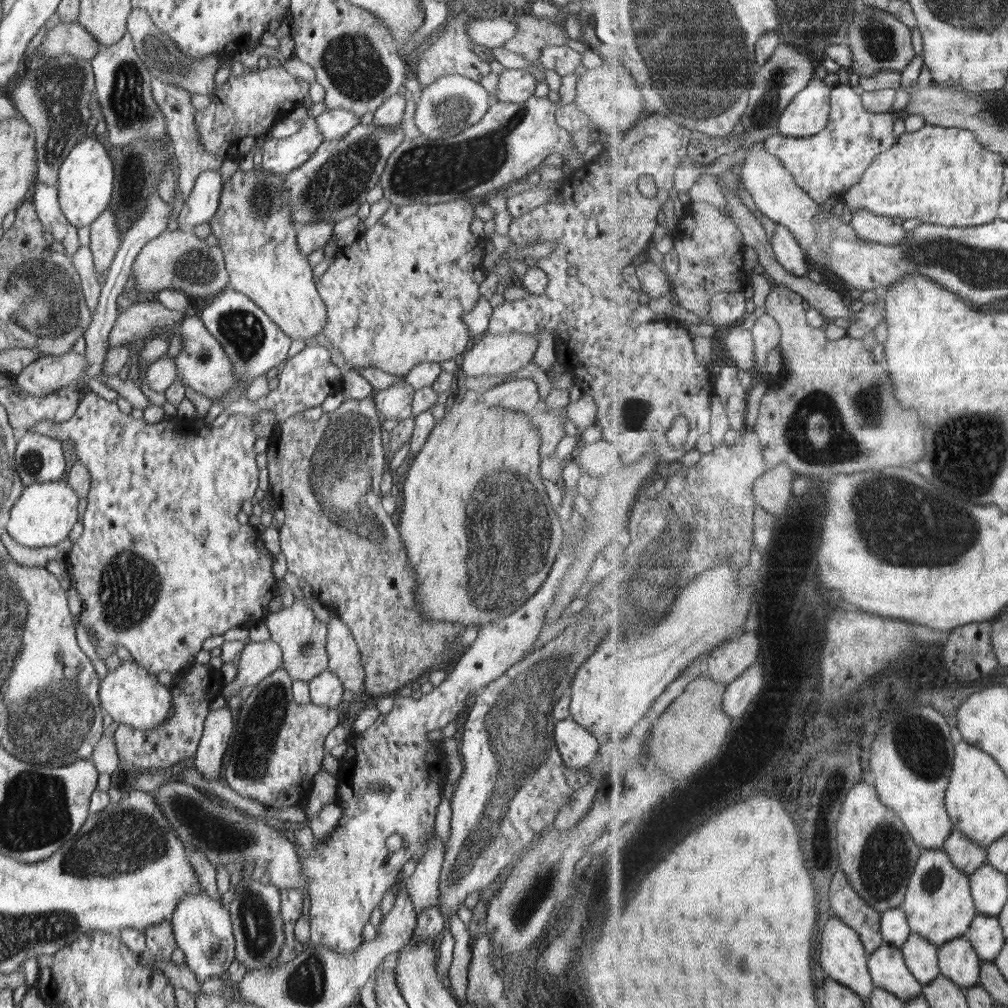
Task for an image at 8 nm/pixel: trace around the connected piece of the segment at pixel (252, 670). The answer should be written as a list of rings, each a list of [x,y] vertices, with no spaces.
[[[272,639],[251,642],[239,653],[238,670],[235,680],[224,683],[221,694],[229,700],[244,686],[255,687],[260,681],[283,666],[283,652]]]

